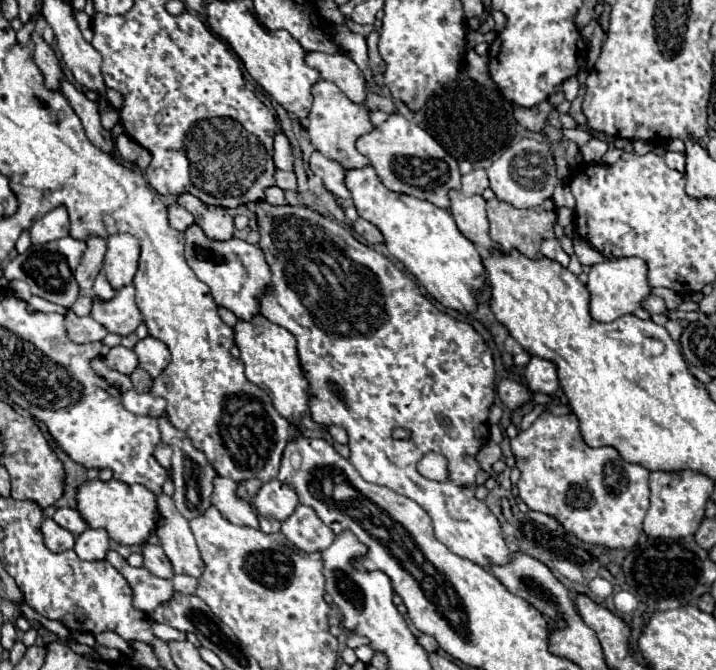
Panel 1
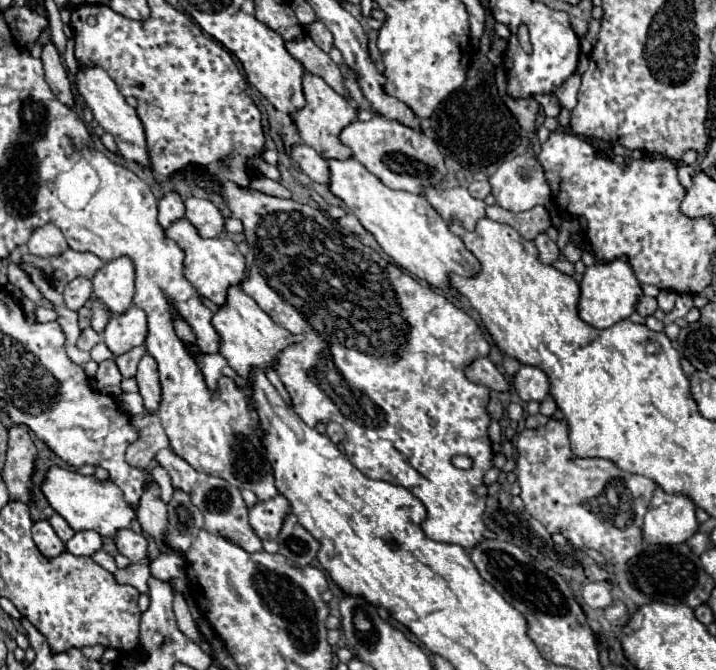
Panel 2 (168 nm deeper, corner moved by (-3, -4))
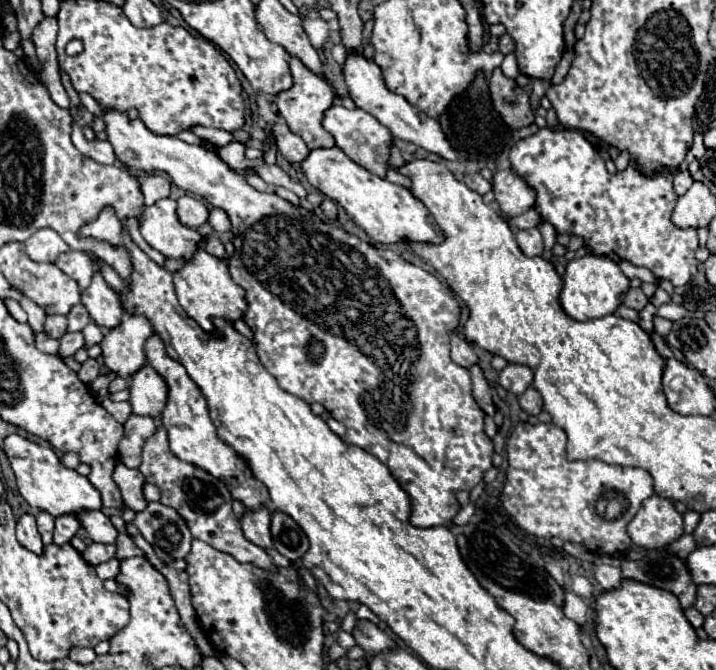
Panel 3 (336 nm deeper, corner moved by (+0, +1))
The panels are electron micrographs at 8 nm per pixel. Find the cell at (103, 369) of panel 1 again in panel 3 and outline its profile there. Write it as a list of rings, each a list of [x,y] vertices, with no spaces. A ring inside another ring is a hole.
[[[66,251],[66,253],[60,253],[56,257],[54,265],[58,269],[62,269],[68,277],[76,279],[78,285],[80,285],[80,289],[86,289],[90,285],[90,277],[96,271],[96,265],[94,265],[92,257],[88,253],[82,253],[82,251]]]

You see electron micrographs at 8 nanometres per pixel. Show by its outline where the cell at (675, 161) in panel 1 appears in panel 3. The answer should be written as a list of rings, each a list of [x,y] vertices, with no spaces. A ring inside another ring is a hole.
[[[674,171],[674,191],[678,195],[684,195],[688,191],[688,187],[692,185],[692,175],[688,171]]]

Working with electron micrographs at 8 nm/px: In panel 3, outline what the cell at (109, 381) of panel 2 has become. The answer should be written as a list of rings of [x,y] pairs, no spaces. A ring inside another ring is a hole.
[[[88,357],[84,363],[82,363],[82,369],[78,371],[78,377],[84,381],[84,383],[92,383],[96,377],[100,375],[100,363],[92,357]]]

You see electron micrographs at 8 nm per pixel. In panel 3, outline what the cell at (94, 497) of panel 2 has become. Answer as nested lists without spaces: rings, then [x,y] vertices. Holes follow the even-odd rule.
[[[10,435],[4,439],[4,451],[12,463],[18,491],[28,501],[30,507],[38,507],[42,511],[48,511],[52,517],[60,515],[78,515],[82,511],[100,511],[102,509],[102,495],[94,485],[90,485],[90,479],[80,475],[74,469],[68,469],[62,465],[60,457],[50,447],[42,447],[34,441],[28,441],[20,435]]]

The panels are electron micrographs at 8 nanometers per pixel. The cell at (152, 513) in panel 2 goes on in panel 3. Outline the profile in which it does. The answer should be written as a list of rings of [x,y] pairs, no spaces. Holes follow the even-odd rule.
[[[118,463],[114,469],[114,481],[118,483],[128,509],[132,509],[136,513],[146,509],[148,501],[144,499],[144,491],[142,491],[146,481],[138,469],[128,469],[126,465]]]

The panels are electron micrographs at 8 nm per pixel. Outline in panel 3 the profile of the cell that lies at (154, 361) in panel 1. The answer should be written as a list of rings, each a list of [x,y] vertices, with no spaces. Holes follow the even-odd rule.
[[[148,363],[132,375],[130,405],[136,415],[150,415],[160,419],[160,413],[166,405],[166,395],[168,387],[164,379]]]

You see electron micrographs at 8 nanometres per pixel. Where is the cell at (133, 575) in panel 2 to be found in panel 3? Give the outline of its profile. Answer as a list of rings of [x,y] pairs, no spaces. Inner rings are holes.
[[[110,559],[106,563],[100,563],[96,569],[98,569],[98,577],[100,579],[114,579],[114,577],[118,577],[120,559]]]

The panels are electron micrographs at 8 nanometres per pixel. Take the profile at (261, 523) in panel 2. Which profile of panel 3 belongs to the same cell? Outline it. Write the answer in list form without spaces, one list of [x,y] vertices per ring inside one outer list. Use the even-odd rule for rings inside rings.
[[[266,505],[246,511],[244,517],[240,519],[242,523],[242,531],[244,535],[256,543],[262,549],[268,549],[272,545],[272,537],[270,537],[270,509]]]

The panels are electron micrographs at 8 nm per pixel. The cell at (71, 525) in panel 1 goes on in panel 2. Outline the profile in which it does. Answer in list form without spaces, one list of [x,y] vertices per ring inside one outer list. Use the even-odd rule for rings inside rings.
[[[53,514],[51,518],[49,518],[49,524],[53,526],[53,530],[55,530],[55,534],[63,540],[63,542],[67,542],[75,532],[71,530],[71,526],[59,516],[59,514]]]

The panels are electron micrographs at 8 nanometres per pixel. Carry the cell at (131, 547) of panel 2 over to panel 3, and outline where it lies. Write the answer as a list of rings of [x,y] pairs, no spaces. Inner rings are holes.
[[[84,511],[78,515],[78,521],[82,523],[82,527],[86,529],[92,541],[108,543],[108,545],[116,543],[118,531],[102,511]]]

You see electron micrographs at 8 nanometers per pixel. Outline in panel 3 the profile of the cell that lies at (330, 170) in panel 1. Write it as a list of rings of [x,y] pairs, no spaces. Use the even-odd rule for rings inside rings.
[[[278,117],[278,123],[272,127],[272,133],[276,135],[276,141],[278,141],[278,151],[290,161],[290,163],[302,163],[308,155],[310,155],[310,149],[308,145],[288,129],[288,125]]]

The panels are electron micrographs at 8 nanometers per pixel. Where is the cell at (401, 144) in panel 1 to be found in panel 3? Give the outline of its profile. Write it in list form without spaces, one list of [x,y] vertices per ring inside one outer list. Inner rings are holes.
[[[334,105],[324,113],[322,125],[336,139],[336,147],[340,147],[354,163],[362,165],[364,169],[368,169],[370,173],[374,173],[382,179],[386,177],[386,171],[390,165],[390,147],[394,145],[394,137],[390,133],[390,129],[386,129],[376,117],[372,117],[370,113],[366,113],[362,109],[350,111],[342,105]]]

